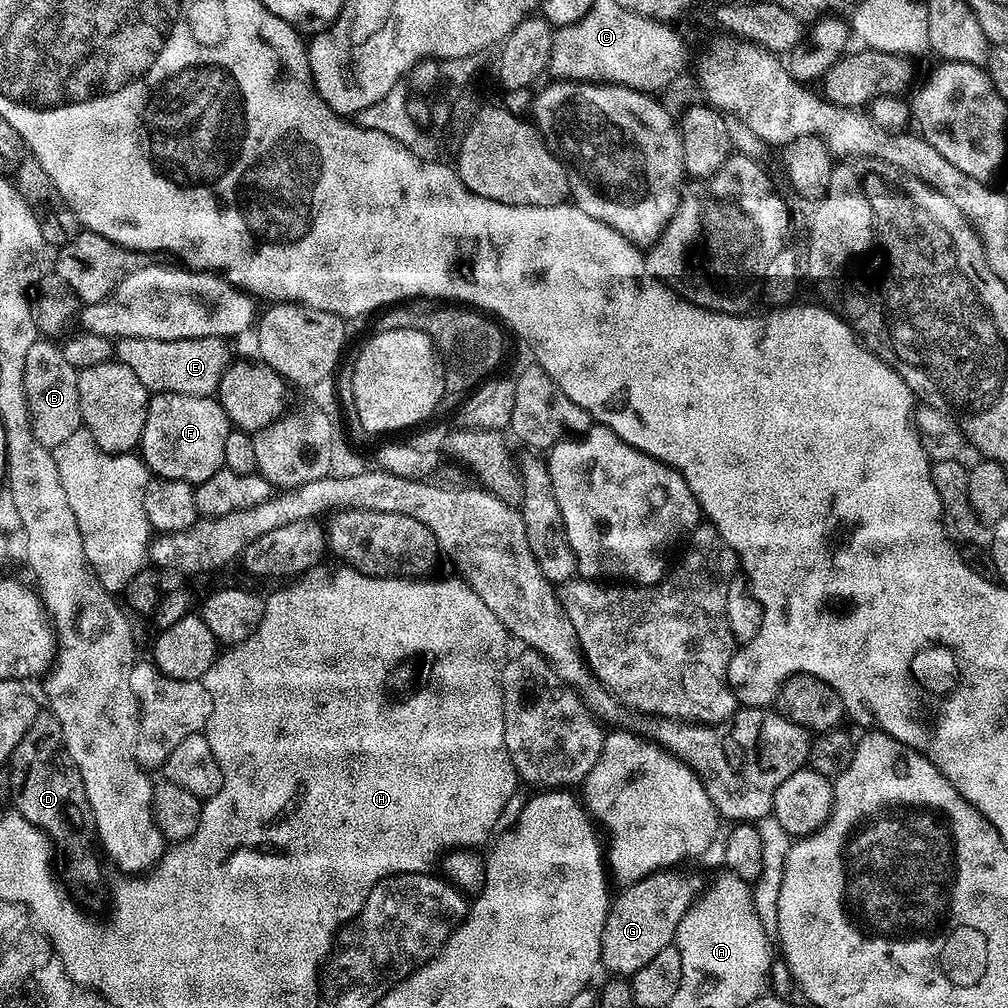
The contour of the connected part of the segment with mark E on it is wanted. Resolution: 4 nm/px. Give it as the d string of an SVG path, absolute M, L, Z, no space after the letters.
M119 337L114 344L114 356L119 363L130 366L130 370L148 388L149 393L177 392L191 396L212 396L220 387L220 379L230 363L227 343L218 338L201 340L159 340L158 338Z

